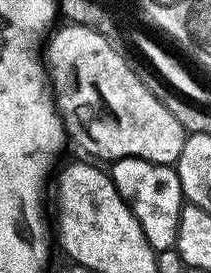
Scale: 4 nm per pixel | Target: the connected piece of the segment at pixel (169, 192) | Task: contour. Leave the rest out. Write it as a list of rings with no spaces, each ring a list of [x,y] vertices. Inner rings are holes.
[[[124,156],[121,160],[112,161],[111,175],[117,192],[129,203],[129,209],[135,214],[139,226],[143,226],[143,234],[149,245],[155,250],[174,247],[183,207],[181,183],[176,167]]]

